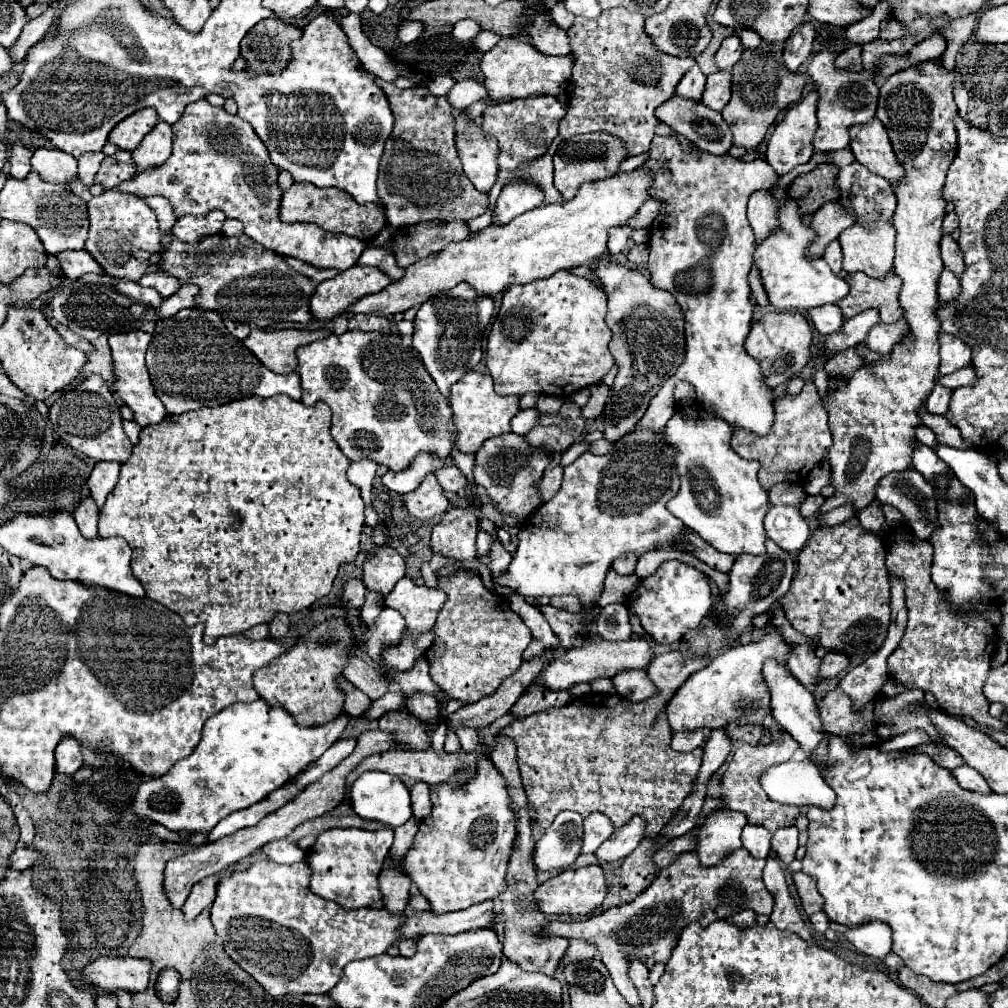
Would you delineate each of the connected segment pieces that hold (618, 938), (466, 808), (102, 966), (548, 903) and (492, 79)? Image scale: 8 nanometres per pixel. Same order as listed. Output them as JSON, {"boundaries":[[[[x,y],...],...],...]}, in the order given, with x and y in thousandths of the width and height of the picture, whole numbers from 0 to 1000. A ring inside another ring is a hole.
{"boundaries":[[[[739,841],[725,845],[715,857],[709,859],[695,859],[689,845],[678,845],[670,851],[670,855],[656,863],[656,867],[646,875],[646,879],[636,885],[626,897],[610,899],[600,903],[598,907],[590,907],[578,915],[545,915],[539,919],[539,927],[545,929],[557,929],[557,931],[578,931],[572,929],[572,925],[580,925],[580,933],[586,935],[594,946],[602,962],[606,964],[606,970],[616,984],[616,988],[626,996],[634,998],[636,992],[628,980],[628,974],[624,970],[624,956],[630,950],[648,950],[650,954],[660,956],[674,933],[674,927],[678,919],[686,915],[693,915],[697,919],[703,919],[711,913],[725,913],[727,907],[743,901],[749,907],[765,907],[767,901],[767,889],[759,881],[755,865],[757,865],[759,853],[747,851]],[[582,925],[600,925],[600,927],[588,927],[588,931],[582,929]]],[[[479,746],[473,752],[469,768],[471,770],[461,774],[461,778],[449,770],[443,776],[428,780],[430,806],[418,813],[412,835],[398,855],[400,867],[408,871],[408,877],[414,879],[416,885],[426,893],[428,903],[436,907],[461,903],[473,895],[493,891],[497,885],[501,885],[501,865],[513,831],[513,812],[507,800],[505,778],[497,766],[493,766],[489,754],[485,754],[485,750]]],[[[100,946],[98,950],[82,958],[78,968],[94,976],[102,984],[116,984],[116,982],[138,984],[146,980],[148,964],[150,964],[148,952]]],[[[580,859],[572,863],[561,863],[551,871],[535,877],[531,883],[531,901],[541,909],[580,909],[596,899],[602,887],[600,867],[596,859]]],[[[525,34],[495,38],[495,42],[479,54],[477,60],[477,71],[481,75],[481,87],[485,91],[485,97],[491,101],[503,101],[513,97],[525,97],[525,95],[555,95],[561,93],[568,58],[566,56],[541,56],[539,52],[531,50]]]]}

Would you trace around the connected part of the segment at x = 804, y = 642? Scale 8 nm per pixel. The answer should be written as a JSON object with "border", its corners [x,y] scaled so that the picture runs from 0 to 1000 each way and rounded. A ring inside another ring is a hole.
{"border":[[[775,603],[765,605],[765,617],[773,625],[777,625],[777,633],[789,641],[789,649],[783,653],[783,667],[807,687],[807,683],[814,677],[813,663],[814,663],[814,653],[809,651],[809,647],[803,643],[803,633],[793,629],[779,613]]]}

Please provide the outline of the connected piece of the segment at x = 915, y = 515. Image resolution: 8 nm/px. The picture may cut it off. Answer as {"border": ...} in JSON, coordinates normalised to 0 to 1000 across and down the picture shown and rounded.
{"border":[[[902,464],[874,474],[870,494],[876,500],[888,502],[912,536],[920,536],[924,532],[926,518],[930,514],[928,488],[910,466]]]}

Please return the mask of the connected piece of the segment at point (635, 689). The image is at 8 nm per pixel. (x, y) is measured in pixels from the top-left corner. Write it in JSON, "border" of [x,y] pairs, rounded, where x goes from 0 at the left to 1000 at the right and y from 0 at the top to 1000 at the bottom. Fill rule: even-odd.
{"border":[[[620,665],[608,673],[610,685],[614,690],[626,696],[638,696],[652,685],[650,679],[644,675],[642,665]]]}

